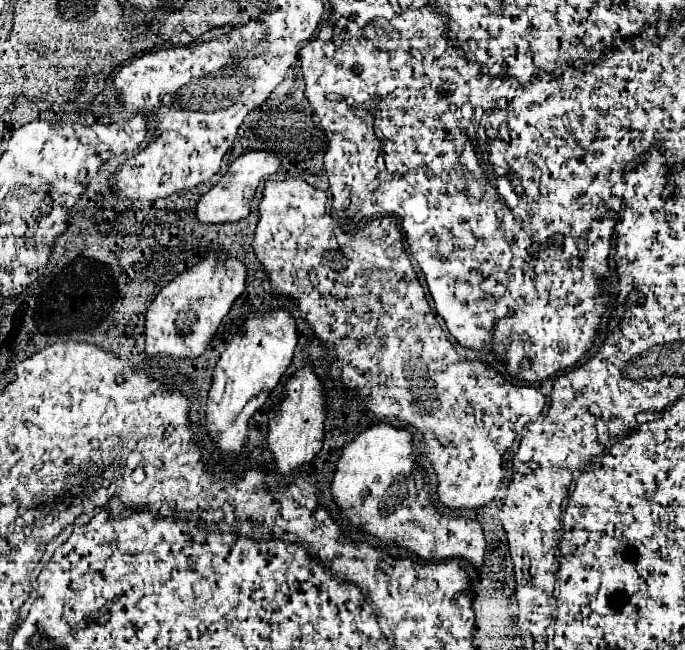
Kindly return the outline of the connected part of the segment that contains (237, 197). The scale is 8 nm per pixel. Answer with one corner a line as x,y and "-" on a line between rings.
248,152
248,154
238,156
230,164
228,172
218,180
218,184
212,186
204,196
200,196
196,210
194,210
196,218
200,222
208,222
208,224
238,222
238,220
246,218
250,214
250,200
254,198
260,180
264,180
266,176
270,176
278,170
280,170
280,160
270,152

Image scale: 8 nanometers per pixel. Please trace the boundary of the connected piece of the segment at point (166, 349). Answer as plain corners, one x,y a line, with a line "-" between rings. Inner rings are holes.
214,256
204,258
204,262
174,278
158,292
146,312
146,354
162,354
174,360
196,360
204,354
222,318
244,292
244,280
246,268
240,260
230,258
220,262

